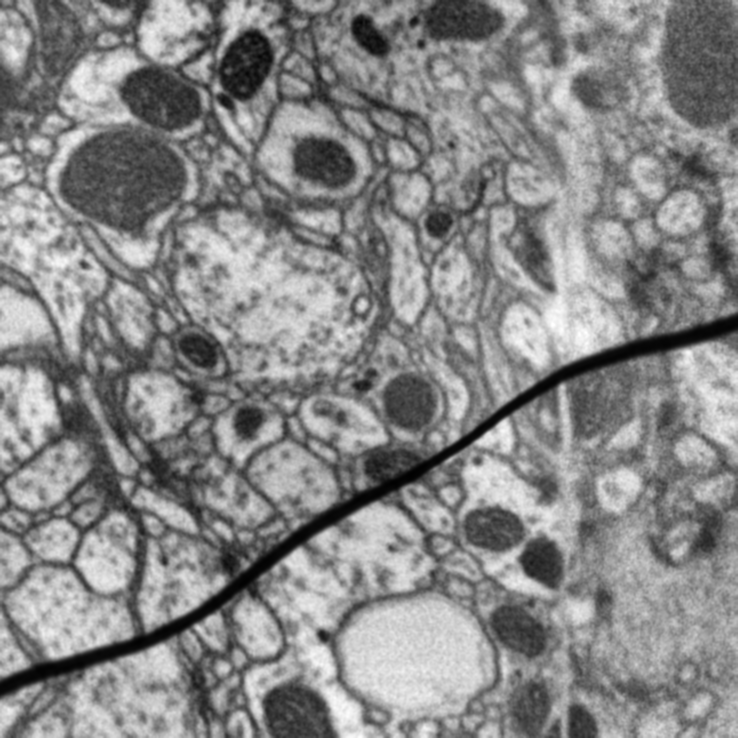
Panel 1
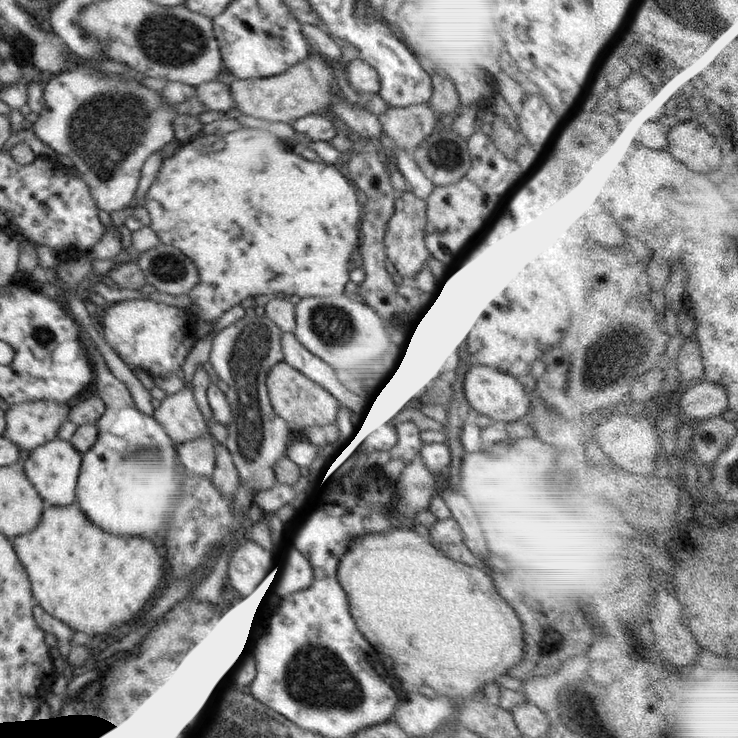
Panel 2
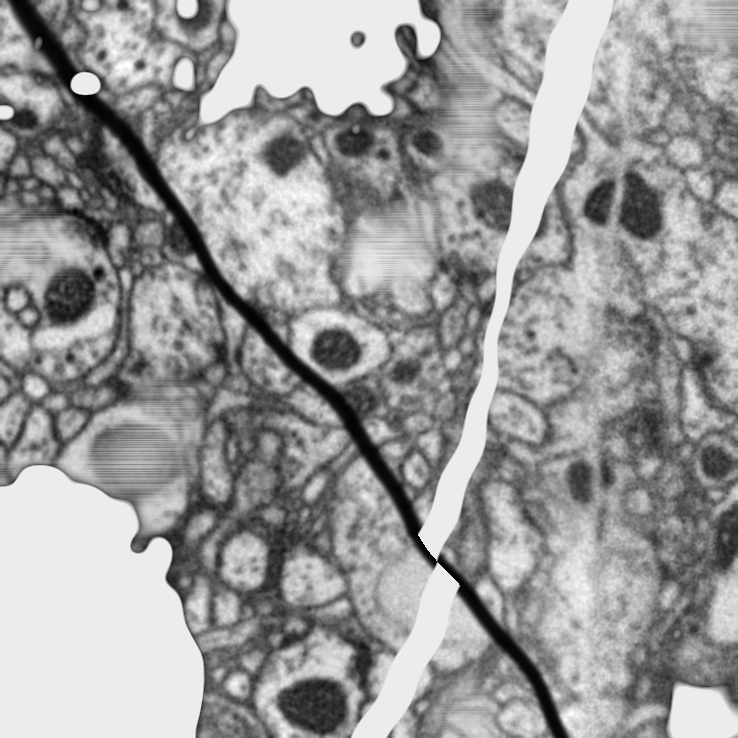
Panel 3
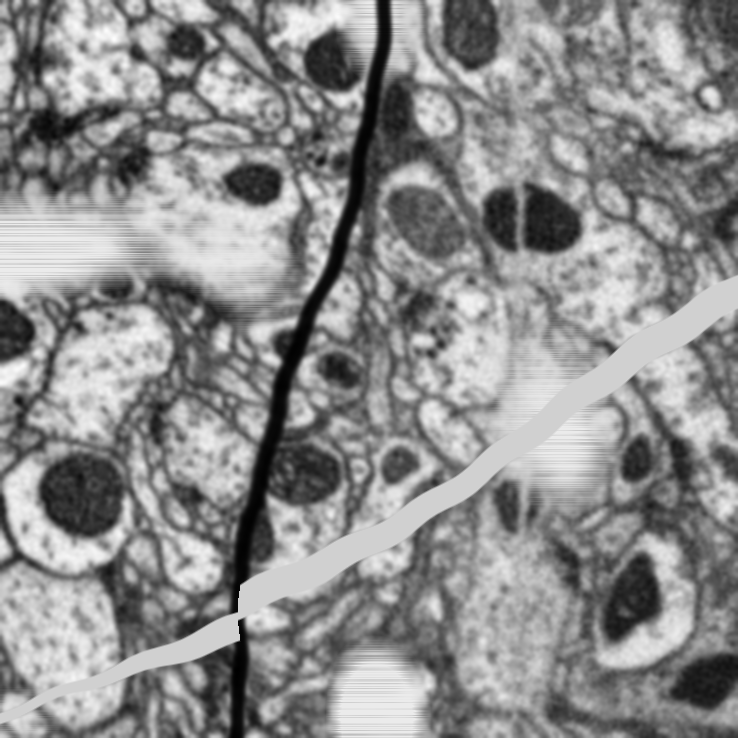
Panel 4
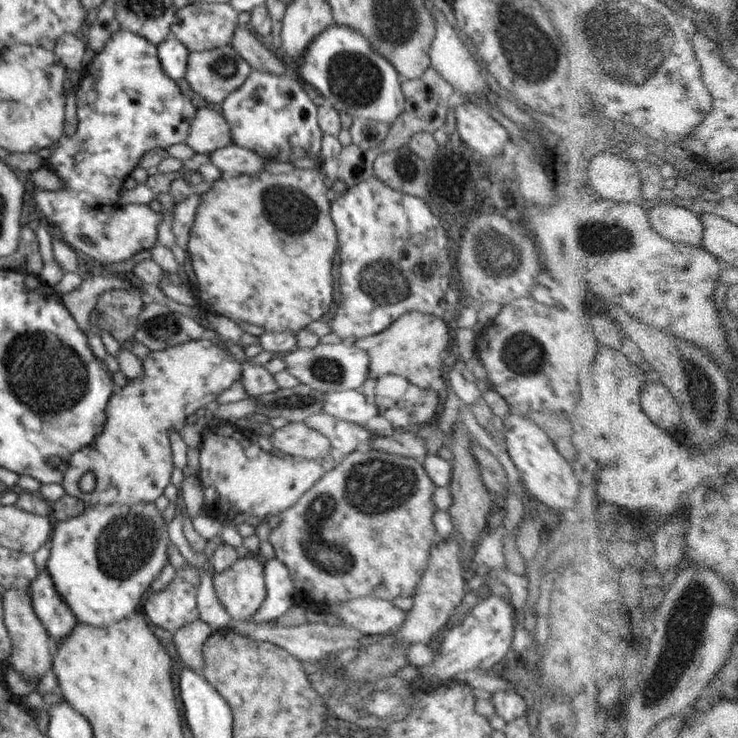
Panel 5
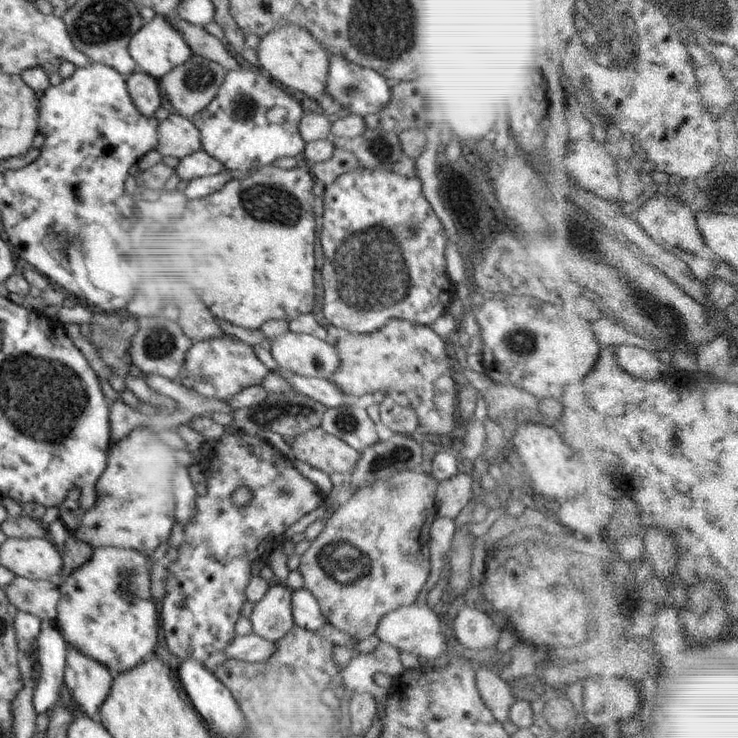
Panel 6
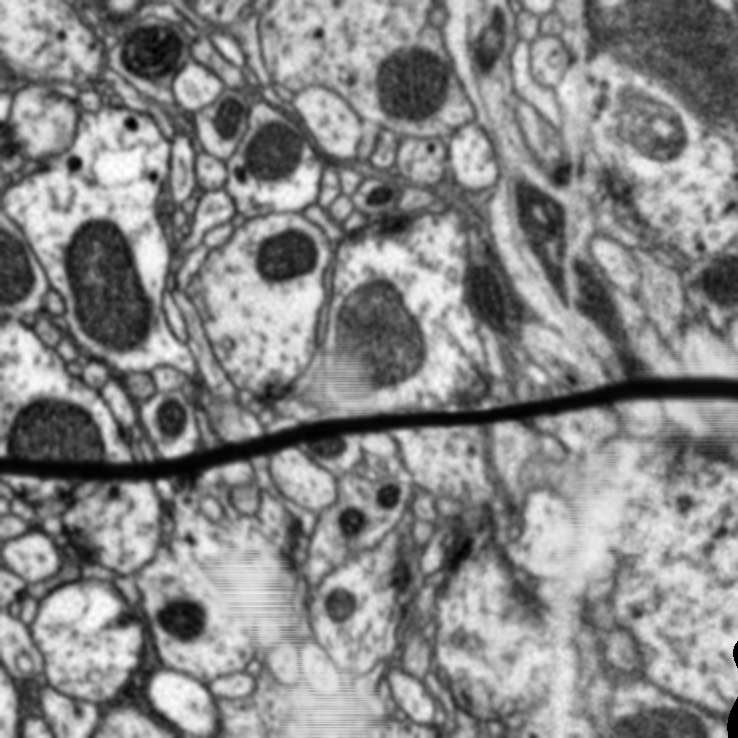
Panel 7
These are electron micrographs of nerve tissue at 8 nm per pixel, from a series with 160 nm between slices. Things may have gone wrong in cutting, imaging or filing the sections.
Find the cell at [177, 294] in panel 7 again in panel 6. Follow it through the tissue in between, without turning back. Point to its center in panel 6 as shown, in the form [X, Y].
[219, 368]

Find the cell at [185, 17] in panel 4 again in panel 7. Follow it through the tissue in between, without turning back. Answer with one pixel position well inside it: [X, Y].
[194, 87]

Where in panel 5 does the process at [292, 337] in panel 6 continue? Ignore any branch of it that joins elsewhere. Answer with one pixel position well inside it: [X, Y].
[334, 368]

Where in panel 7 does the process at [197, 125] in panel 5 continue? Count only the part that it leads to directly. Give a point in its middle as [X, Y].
[212, 174]

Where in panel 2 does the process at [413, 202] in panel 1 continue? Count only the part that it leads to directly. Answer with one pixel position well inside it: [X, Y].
[410, 127]

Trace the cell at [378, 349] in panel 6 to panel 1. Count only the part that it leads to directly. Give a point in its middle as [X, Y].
[407, 285]

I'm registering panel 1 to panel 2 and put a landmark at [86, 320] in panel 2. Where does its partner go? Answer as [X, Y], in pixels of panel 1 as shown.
[90, 379]

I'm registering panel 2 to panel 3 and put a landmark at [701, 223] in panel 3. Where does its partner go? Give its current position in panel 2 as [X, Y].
[668, 182]

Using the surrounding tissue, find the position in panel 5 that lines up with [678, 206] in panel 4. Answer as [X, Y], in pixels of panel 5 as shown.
[731, 216]

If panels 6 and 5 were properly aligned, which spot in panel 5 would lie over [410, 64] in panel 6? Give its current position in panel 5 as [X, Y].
[412, 60]

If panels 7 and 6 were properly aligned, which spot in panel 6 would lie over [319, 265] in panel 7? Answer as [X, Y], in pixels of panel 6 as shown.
[311, 205]

